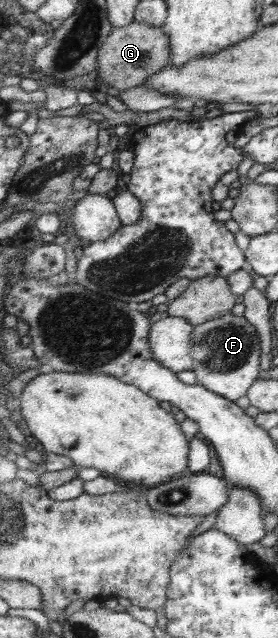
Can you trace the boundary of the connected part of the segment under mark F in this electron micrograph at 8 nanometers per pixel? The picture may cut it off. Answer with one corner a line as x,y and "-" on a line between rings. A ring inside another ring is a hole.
223,313
201,324
187,322
186,318
167,316
151,325
150,348
155,358
175,373
193,370
200,386
232,402
245,396
259,374
262,347
258,330
243,315

